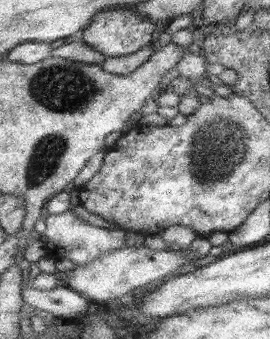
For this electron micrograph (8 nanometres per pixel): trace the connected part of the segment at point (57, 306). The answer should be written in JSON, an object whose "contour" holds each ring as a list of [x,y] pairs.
{"contour":[[[29,281],[29,284],[23,286],[22,294],[30,306],[50,312],[54,317],[71,319],[92,310],[95,306],[90,299],[68,286],[59,286],[54,290],[40,290],[33,288]]]}

